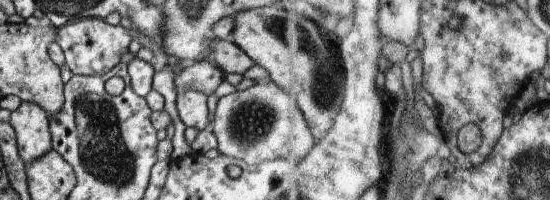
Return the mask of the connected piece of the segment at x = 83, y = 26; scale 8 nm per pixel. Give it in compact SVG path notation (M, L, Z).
M83 17L83 19L71 20L58 28L56 32L56 41L63 50L67 67L75 75L89 76L105 74L111 71L111 69L114 69L121 62L121 56L128 51L128 46L131 44L132 39L129 31L124 29L120 24L113 26L101 18Z

